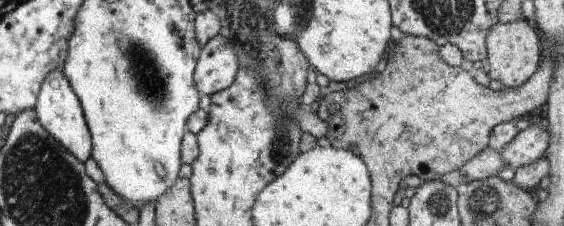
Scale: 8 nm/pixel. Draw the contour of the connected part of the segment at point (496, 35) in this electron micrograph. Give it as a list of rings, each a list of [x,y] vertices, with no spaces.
[[[527,20],[504,24],[497,22],[492,25],[487,37],[489,77],[500,81],[507,88],[519,87],[539,68],[542,59],[541,43],[531,22]]]

